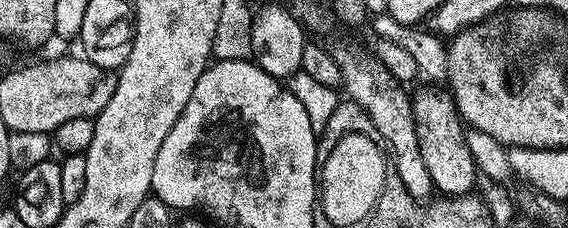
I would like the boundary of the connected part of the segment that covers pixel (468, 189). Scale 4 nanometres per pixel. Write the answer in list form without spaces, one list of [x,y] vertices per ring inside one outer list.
[[[423,88],[414,91],[413,105],[415,123],[417,124],[417,144],[421,144],[421,160],[425,160],[425,168],[429,172],[429,180],[433,180],[438,193],[448,194],[452,200],[470,195],[476,189],[477,169],[473,154],[466,146],[465,130],[457,117],[455,99],[450,93],[439,88]]]

